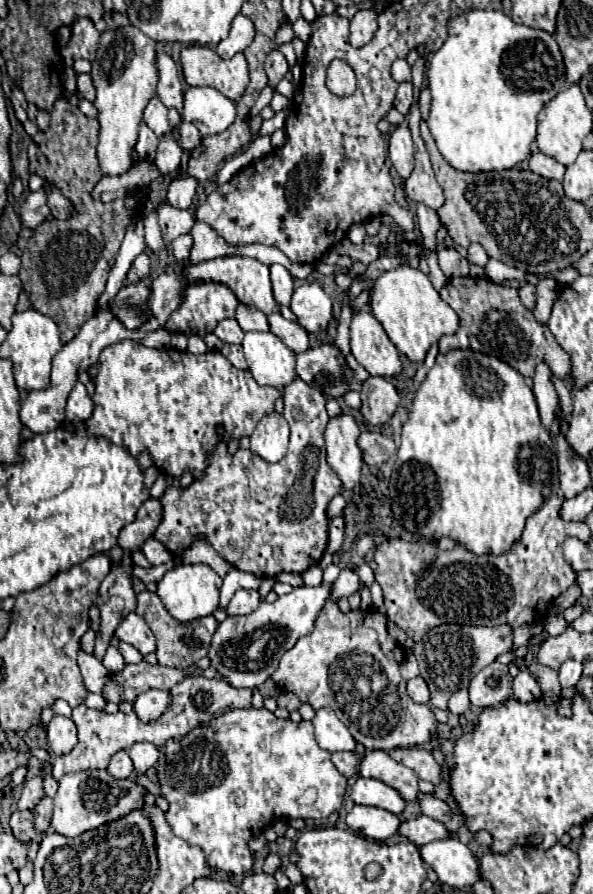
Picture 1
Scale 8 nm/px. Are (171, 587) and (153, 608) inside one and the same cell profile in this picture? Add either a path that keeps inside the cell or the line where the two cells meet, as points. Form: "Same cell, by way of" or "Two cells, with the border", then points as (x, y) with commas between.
Two cells, with the border (156, 592), (168, 613), (182, 623), (189, 623), (194, 619), (213, 615)

